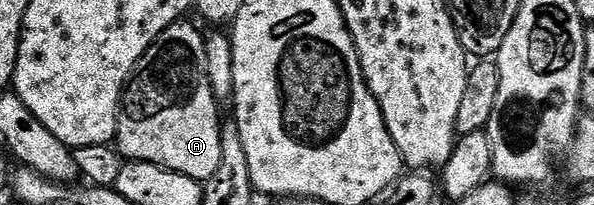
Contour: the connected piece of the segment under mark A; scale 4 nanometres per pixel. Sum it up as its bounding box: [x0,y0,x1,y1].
[115,20,223,184]

